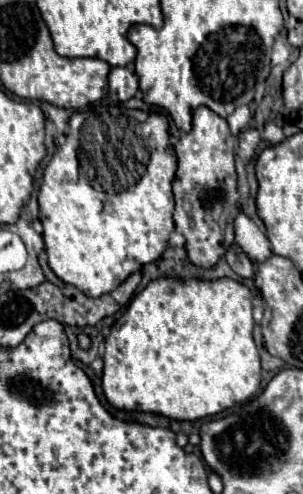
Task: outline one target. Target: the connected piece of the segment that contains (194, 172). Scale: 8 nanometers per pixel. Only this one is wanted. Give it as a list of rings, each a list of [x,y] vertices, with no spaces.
[[[198,107],[194,111],[192,131],[186,133],[176,145],[178,171],[174,181],[174,223],[176,231],[186,239],[188,261],[196,267],[214,267],[234,243],[234,219],[240,213],[238,173],[234,163],[236,139],[228,129],[226,119]]]

